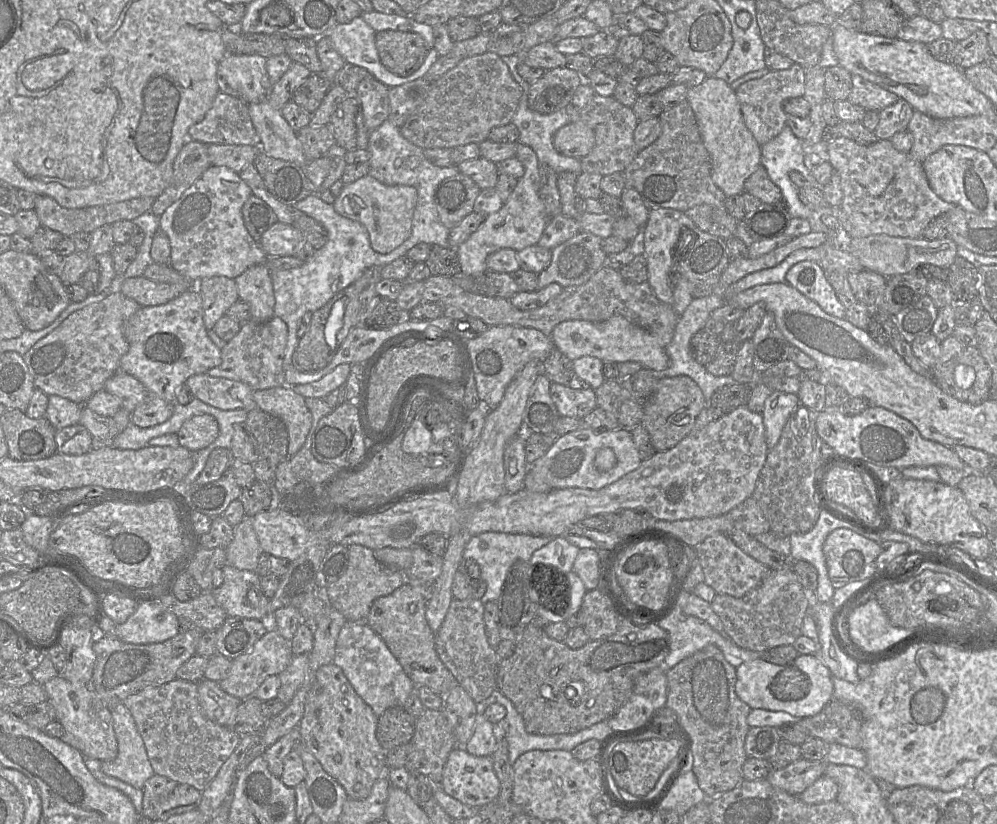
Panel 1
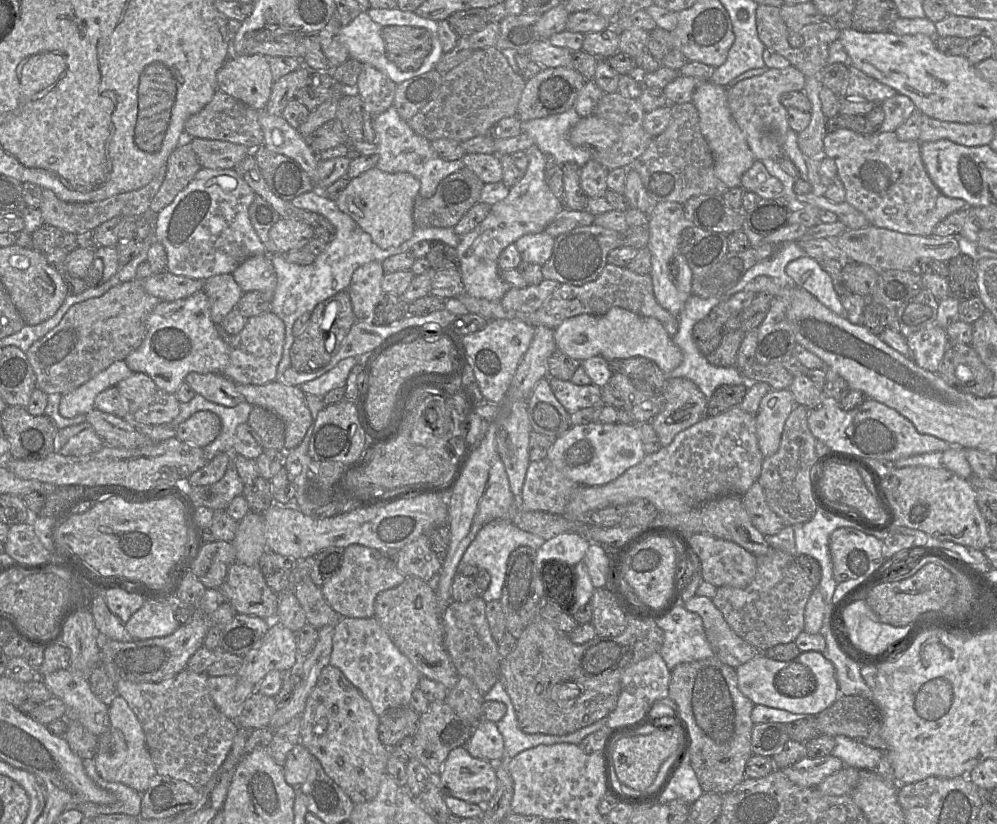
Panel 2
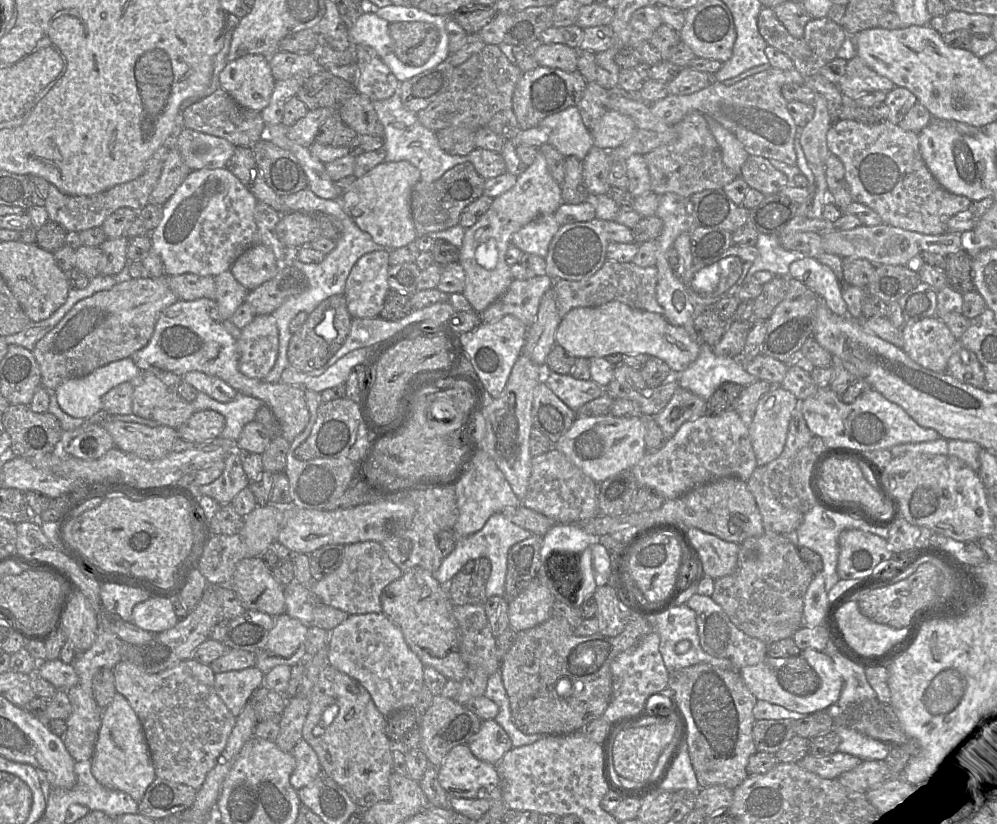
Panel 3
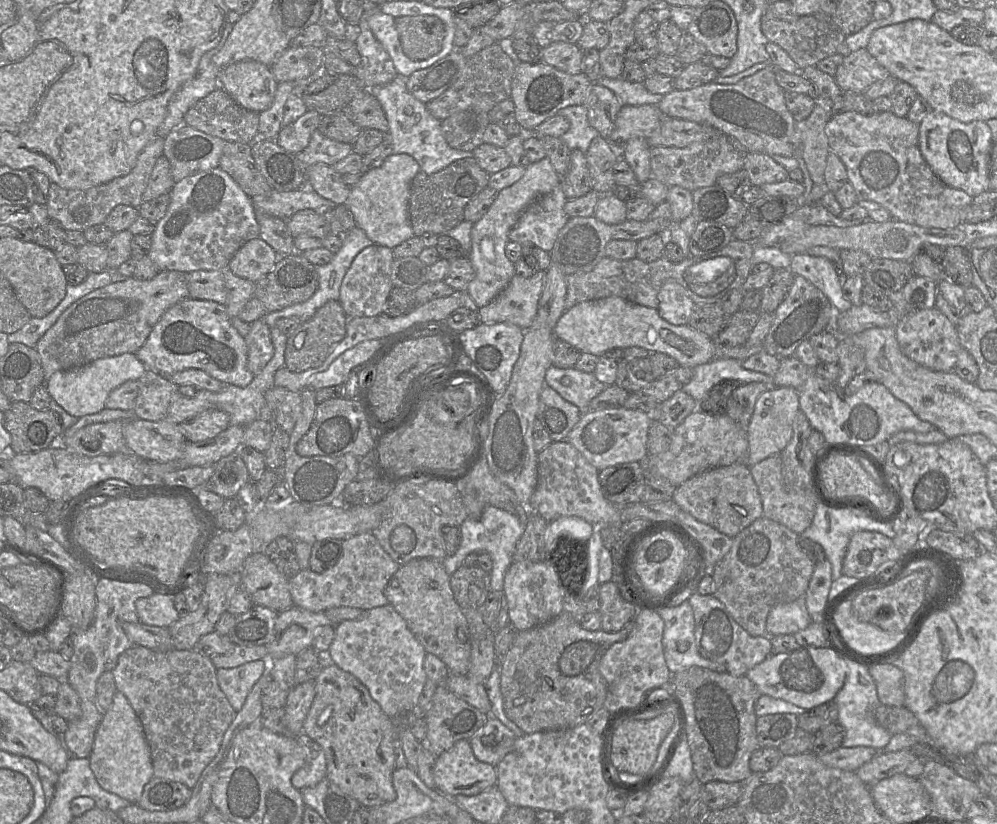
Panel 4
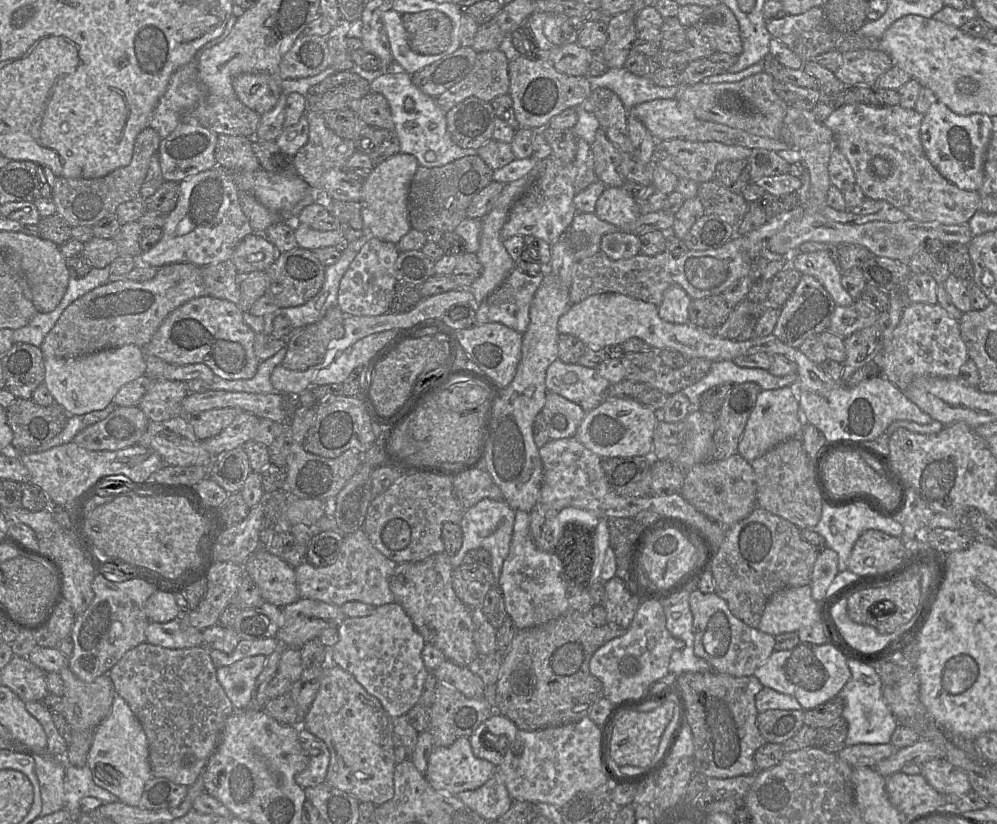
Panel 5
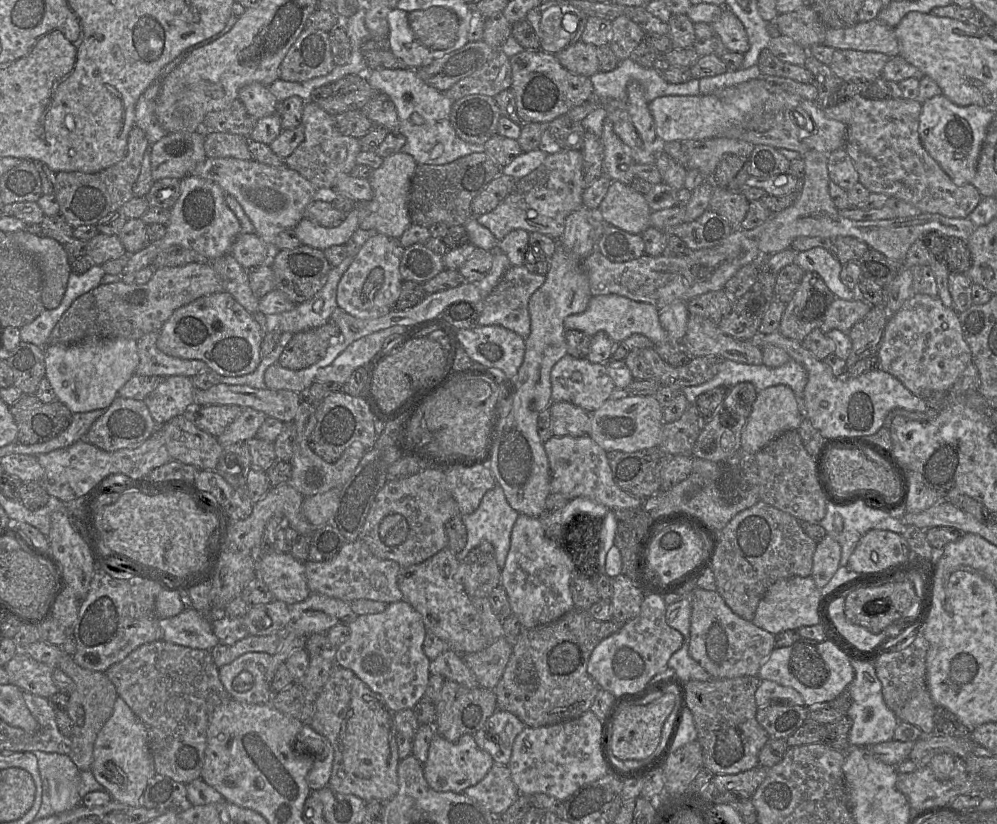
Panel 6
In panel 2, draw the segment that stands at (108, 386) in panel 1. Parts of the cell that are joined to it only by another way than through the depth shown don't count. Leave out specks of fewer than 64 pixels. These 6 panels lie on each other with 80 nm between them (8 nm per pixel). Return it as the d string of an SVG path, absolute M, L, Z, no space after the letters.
M142 372L132 373L131 376L118 382L115 387L127 400L130 415L149 403L158 391L158 387L152 378Z

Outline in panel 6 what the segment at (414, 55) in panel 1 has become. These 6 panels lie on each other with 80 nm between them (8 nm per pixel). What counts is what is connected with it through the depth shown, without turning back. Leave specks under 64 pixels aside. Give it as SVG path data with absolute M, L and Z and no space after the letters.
M431 6L409 12L408 23L417 41L429 50L446 49L457 39L459 18L446 7Z

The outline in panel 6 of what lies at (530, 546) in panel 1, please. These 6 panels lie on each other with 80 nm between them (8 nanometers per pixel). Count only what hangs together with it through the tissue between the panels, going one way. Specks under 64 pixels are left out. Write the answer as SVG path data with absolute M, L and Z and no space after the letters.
M496 485L483 496L478 508L471 514L462 515L467 531L464 549L456 554L463 562L467 553L483 541L490 542L495 549L495 560L502 570L510 549L511 533L519 513L508 503L500 485Z

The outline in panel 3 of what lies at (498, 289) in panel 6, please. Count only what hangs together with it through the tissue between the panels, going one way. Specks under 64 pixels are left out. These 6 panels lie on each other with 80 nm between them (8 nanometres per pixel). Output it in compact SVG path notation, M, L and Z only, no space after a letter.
M547 274L526 280L514 279L507 291L481 314L481 322L494 322L506 315L520 319L527 327L537 316L541 298L553 287L554 280Z

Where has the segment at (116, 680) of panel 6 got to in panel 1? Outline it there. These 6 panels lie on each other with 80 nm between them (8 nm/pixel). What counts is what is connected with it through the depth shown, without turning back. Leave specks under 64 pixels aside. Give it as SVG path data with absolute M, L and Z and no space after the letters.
M174 679L159 687L147 687L128 696L123 703L135 720L155 774L191 785L200 792L215 778L241 740L231 727L218 725L206 717L199 703L198 683Z

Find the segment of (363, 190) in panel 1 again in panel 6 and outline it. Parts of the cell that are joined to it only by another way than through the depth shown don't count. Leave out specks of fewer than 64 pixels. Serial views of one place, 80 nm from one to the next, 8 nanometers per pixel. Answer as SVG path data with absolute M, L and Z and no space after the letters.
M398 152L384 158L382 165L373 170L369 182L373 188L373 198L369 201L369 210L374 218L374 229L377 233L393 238L400 238L412 224L408 211L408 198L411 181L417 162L406 152Z

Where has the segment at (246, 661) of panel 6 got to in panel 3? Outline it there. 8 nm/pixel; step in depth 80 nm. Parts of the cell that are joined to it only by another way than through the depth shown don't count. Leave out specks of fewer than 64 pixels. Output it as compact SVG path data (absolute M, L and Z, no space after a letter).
M256 666L215 674L215 691L235 716L242 712L253 692L263 684L265 674Z

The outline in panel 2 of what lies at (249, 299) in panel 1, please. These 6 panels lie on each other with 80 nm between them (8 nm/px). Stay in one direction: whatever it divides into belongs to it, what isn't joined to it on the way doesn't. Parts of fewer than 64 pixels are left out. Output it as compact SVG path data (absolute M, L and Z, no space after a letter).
M269 254L248 257L232 272L232 276L243 292L274 291L277 284Z

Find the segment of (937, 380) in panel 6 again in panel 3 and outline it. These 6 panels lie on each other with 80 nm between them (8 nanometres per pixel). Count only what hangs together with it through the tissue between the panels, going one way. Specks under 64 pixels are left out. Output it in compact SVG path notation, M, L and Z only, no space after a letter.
M937 316L908 323L901 329L903 351L922 367L946 372L957 339Z

